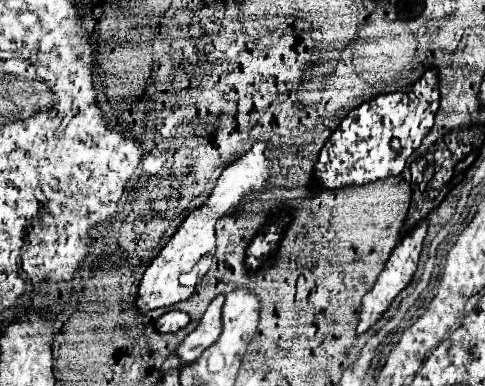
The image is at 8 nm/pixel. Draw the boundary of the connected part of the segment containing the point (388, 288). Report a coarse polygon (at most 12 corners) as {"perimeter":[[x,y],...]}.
{"perimeter":[[428,220],[392,250],[362,298],[356,334],[368,332],[412,282]]}

